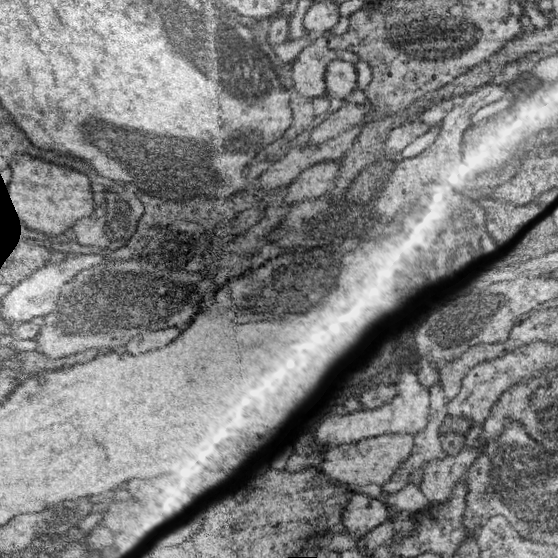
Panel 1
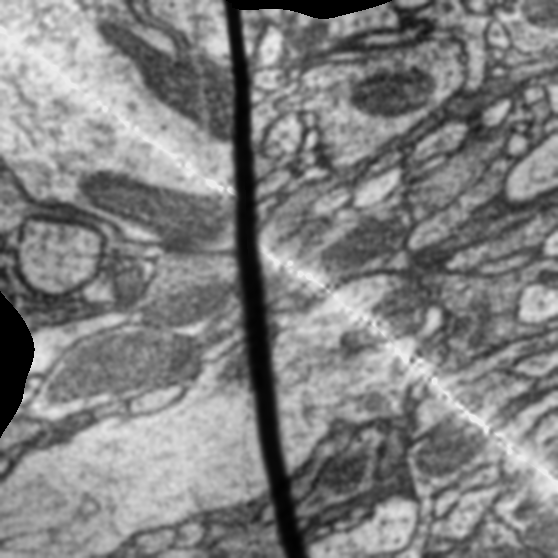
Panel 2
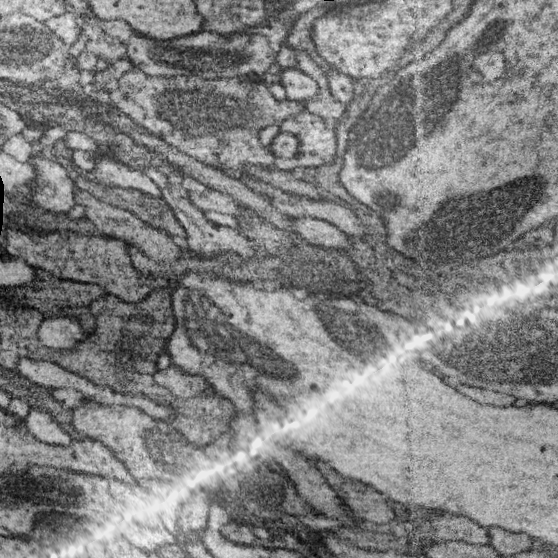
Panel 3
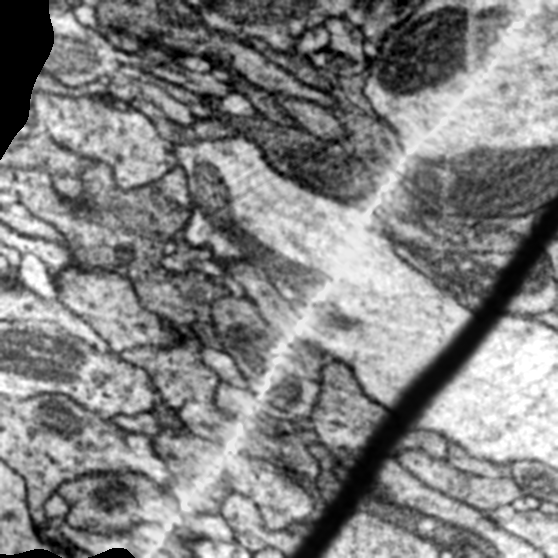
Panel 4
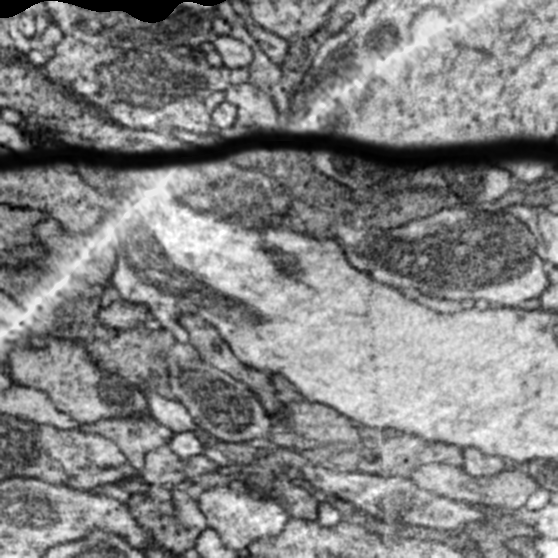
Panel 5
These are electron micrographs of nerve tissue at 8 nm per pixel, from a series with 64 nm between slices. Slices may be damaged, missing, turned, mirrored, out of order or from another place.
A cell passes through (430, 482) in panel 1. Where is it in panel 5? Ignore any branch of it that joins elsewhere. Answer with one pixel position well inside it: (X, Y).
(12, 526)

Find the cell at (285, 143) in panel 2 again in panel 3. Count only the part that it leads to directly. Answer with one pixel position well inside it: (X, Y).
(285, 146)

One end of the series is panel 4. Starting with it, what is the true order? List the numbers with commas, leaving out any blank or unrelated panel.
4, 5, 3, 1, 2

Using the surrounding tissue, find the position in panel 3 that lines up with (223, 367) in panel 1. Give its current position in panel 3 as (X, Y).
(424, 423)

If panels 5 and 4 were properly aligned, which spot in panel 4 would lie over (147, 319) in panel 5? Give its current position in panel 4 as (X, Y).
(209, 271)

